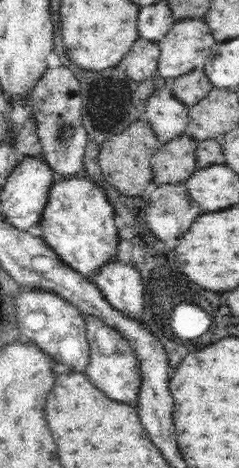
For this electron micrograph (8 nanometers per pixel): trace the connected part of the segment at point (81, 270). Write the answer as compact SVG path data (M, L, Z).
M87 177L58 180L49 194L49 206L38 222L42 229L41 237L46 245L59 257L61 263L77 271L85 279L94 280L104 266L118 260L119 241L114 223L114 208L101 188L91 186Z

